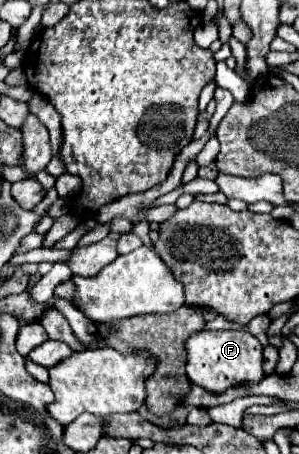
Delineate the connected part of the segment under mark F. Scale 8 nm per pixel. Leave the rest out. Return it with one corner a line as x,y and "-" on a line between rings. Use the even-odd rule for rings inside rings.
204,330
188,338
186,374
192,384
218,396
242,384
258,384
266,374
262,368
262,344
248,330

